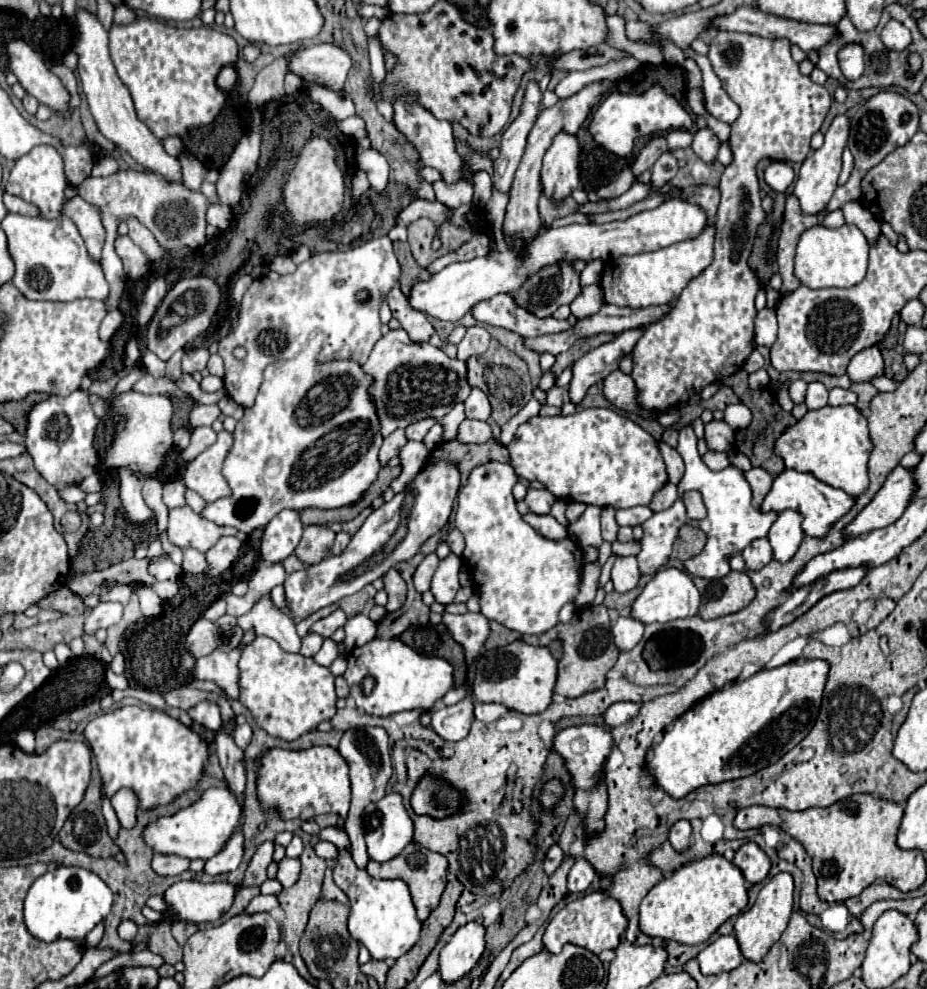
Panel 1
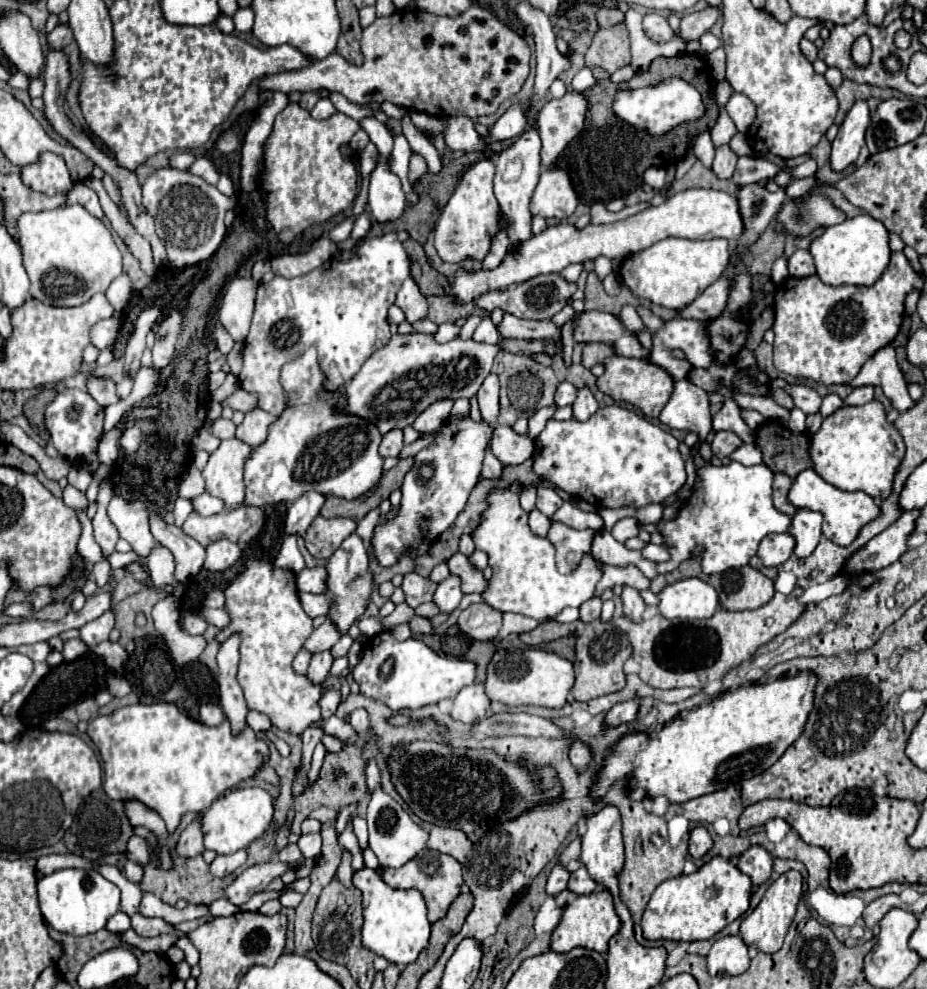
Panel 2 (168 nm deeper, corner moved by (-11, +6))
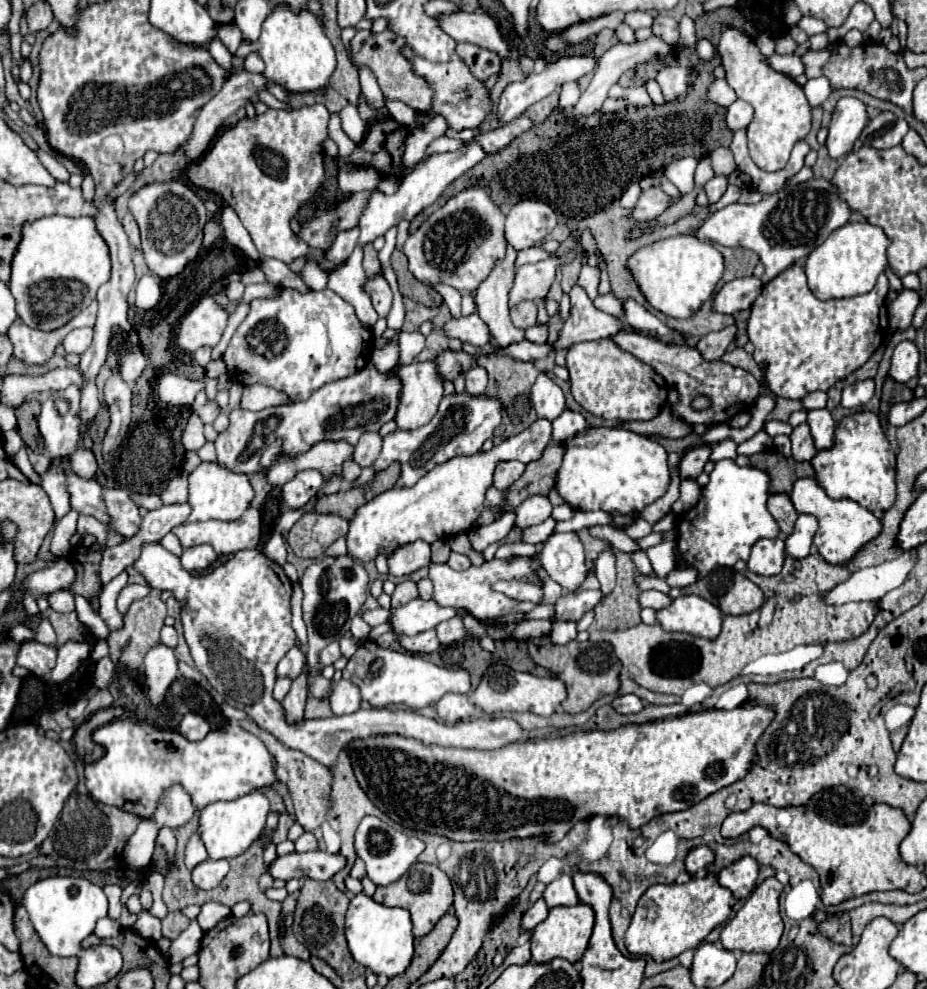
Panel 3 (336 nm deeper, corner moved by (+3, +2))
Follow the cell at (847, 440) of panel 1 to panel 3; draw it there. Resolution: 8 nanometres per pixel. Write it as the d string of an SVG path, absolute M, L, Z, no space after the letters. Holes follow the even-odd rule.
M856 411L842 417L842 421L836 423L832 447L820 449L810 463L816 471L818 485L830 499L852 499L872 513L882 513L894 503L896 453L880 427L878 415L872 411Z

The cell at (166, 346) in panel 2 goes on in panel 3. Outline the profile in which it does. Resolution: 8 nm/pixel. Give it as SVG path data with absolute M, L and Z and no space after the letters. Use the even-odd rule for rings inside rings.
M136 353L136 355L126 355L122 359L122 367L120 367L120 373L124 375L124 381L126 383L134 383L142 371L146 367L146 357L144 353Z

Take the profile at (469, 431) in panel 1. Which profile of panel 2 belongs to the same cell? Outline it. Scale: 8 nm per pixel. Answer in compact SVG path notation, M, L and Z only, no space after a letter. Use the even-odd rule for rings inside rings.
M500 427L494 431L492 449L502 465L520 465L534 455L534 441L514 433L512 427Z

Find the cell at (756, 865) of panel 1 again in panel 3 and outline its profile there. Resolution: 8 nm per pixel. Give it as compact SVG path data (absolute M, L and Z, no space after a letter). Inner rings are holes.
M742 857L718 873L718 883L734 893L734 897L748 897L758 879L758 863L752 857Z

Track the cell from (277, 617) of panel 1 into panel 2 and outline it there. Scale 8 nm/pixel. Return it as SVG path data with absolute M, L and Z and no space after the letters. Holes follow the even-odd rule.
M300 649L300 653L294 659L294 671L298 675L304 675L306 669L308 669L308 663L310 663L310 653L306 649Z

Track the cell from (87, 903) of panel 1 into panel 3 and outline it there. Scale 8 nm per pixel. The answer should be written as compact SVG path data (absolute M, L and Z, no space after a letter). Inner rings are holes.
M48 877L26 889L22 901L30 921L52 955L70 957L70 947L76 949L94 931L98 919L108 913L108 899L102 887L82 877Z

